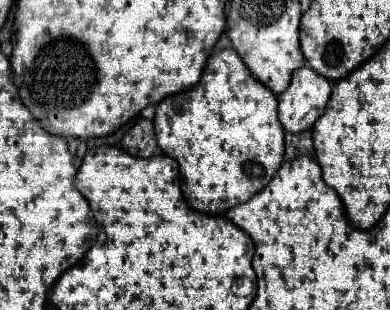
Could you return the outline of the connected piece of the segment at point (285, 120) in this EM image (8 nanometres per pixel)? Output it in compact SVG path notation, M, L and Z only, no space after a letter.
M302 67L292 75L290 87L278 97L278 117L286 131L302 133L324 113L332 85L328 79Z

